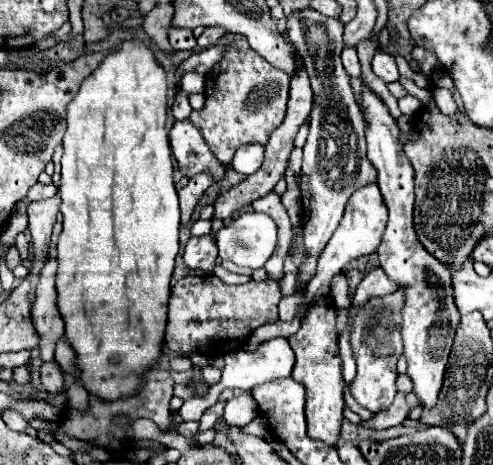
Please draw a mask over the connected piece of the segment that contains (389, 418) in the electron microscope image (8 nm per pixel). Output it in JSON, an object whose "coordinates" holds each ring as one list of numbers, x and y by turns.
{"coordinates":[[398,393,396,399,394,399,394,403,392,403,388,409,376,413,376,415,374,415,372,419,368,419,368,421,362,421,360,425,362,425,362,427,368,427,368,429,388,429,388,427,400,425,400,423,406,419,408,411,410,411,410,409,408,409,408,405,406,405,404,393]]}

